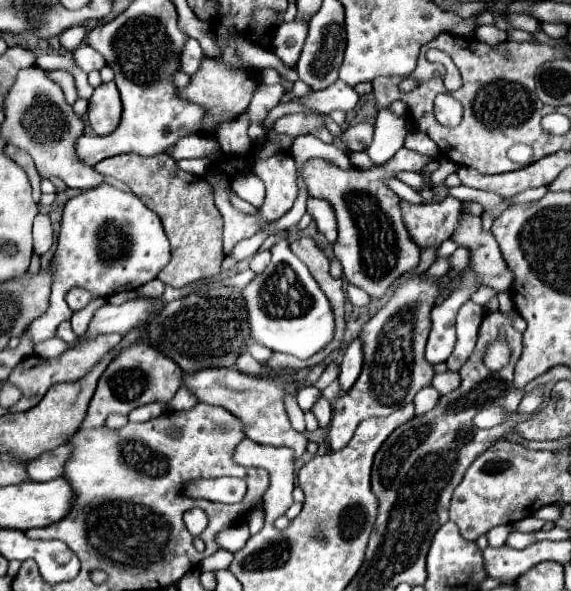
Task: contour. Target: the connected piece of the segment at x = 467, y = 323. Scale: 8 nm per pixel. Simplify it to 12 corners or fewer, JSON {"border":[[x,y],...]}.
{"border":[[465,302],[457,314],[457,344],[447,368],[459,372],[477,342],[483,306]]}

